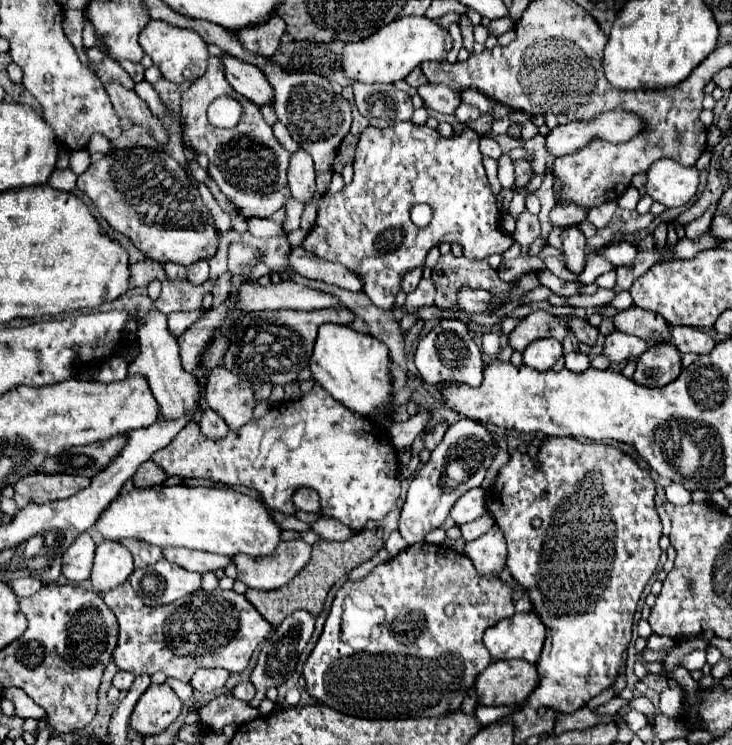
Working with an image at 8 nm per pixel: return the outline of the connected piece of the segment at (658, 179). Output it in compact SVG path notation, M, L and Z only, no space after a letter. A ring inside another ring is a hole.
M658 160L646 172L646 194L666 208L684 206L698 190L698 170L682 168L674 160Z

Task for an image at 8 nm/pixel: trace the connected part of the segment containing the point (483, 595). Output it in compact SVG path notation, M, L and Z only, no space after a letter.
M414 544L414 546L408 546L406 550L402 550L398 556L394 556L392 560L384 562L384 564L378 564L370 574L368 578L364 578L360 584L360 588L368 590L370 596L376 600L376 604L384 610L384 618L386 622L380 624L372 634L370 634L370 640L368 640L368 646L364 650L354 650L350 644L342 642L342 602L344 598L348 596L348 584L344 588L338 590L336 598L334 598L334 604L332 604L332 610L326 618L326 624L324 624L324 630L312 650L312 654L308 656L306 664L304 664L304 670L302 670L302 676L306 680L306 692L310 696L314 696L318 702L338 710L338 712L344 712L344 714L350 714L350 716L358 716L358 718L370 718L370 720L380 720L380 718L428 718L428 716L444 716L444 714L450 714L450 712L456 712L466 696L466 692L474 686L474 680L476 676L492 662L490 658L490 652L486 650L486 646L482 644L482 634L488 626L494 626L498 620L502 618L508 618L512 616L516 610L514 610L514 604L512 604L512 588L496 574L480 574L474 564L470 564L468 556L464 554L456 554L456 552L450 552L448 548L444 546L438 546L438 544Z

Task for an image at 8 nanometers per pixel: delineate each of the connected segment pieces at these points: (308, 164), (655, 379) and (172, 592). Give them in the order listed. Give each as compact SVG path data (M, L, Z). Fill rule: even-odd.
M298 148L290 156L290 166L288 166L288 188L292 196L306 204L316 190L314 180L316 180L316 172L314 172L312 156L304 148Z
M662 342L648 348L636 362L634 382L650 388L674 382L682 372L682 358L672 342Z
M160 558L156 564L152 564L150 568L142 568L142 570L134 570L128 578L128 582L132 584L134 592L142 598L144 604L148 606L162 606L162 604L170 604L182 596L188 596L192 592L196 592L202 584L202 574L198 572L188 572L184 568L180 568L178 564L172 564L164 558ZM146 574L156 574L160 578L160 588L156 594L150 594L144 590L142 580Z

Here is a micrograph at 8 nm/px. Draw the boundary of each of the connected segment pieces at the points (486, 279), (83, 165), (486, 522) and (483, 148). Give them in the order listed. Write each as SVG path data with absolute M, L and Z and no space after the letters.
M454 254L438 258L436 266L432 268L432 280L436 286L436 306L440 308L450 308L454 302L454 292L458 292L462 286L488 290L494 294L496 302L500 302L502 296L510 292L510 286L514 286L514 282L502 282L488 262L466 260L464 256L456 258Z
M87 150L70 151L69 167L79 176L90 166L90 154Z
M486 512L482 518L478 518L478 520L474 520L474 522L470 522L470 524L462 524L462 538L466 540L466 542L472 542L472 540L476 540L476 538L480 538L484 532L488 532L488 528L494 524L494 520L492 520L492 516Z
M481 138L479 141L479 148L482 155L498 159L502 155L502 150L499 144L493 138Z

